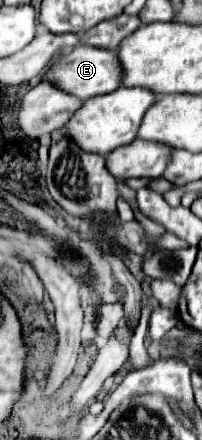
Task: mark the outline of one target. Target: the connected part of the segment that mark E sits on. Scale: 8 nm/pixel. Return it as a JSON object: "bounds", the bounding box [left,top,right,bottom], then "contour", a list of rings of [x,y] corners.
{"bounds":[43,45,123,101],"contour":[[[77,45],[71,53],[63,53],[63,57],[59,57],[59,61],[51,65],[51,69],[47,69],[43,81],[51,81],[53,85],[59,85],[59,89],[63,89],[65,93],[71,93],[85,101],[87,97],[97,97],[115,91],[121,85],[121,77],[123,69],[119,65],[117,53],[95,49],[89,45]]]}

